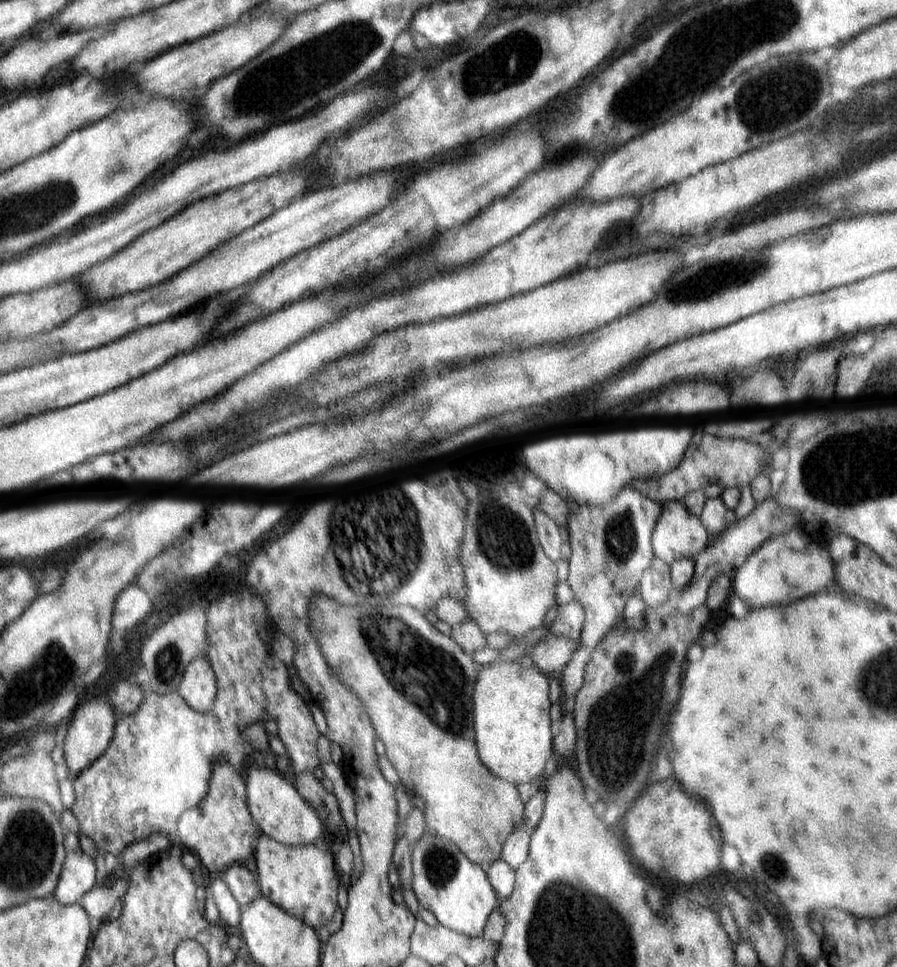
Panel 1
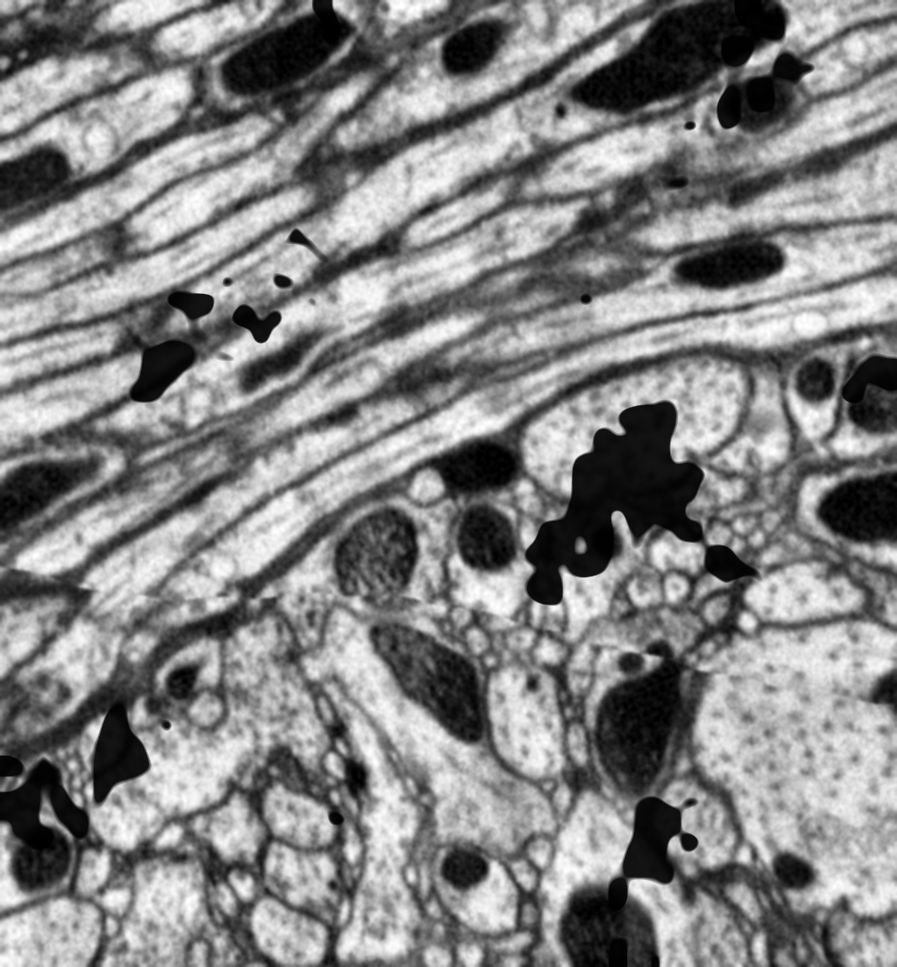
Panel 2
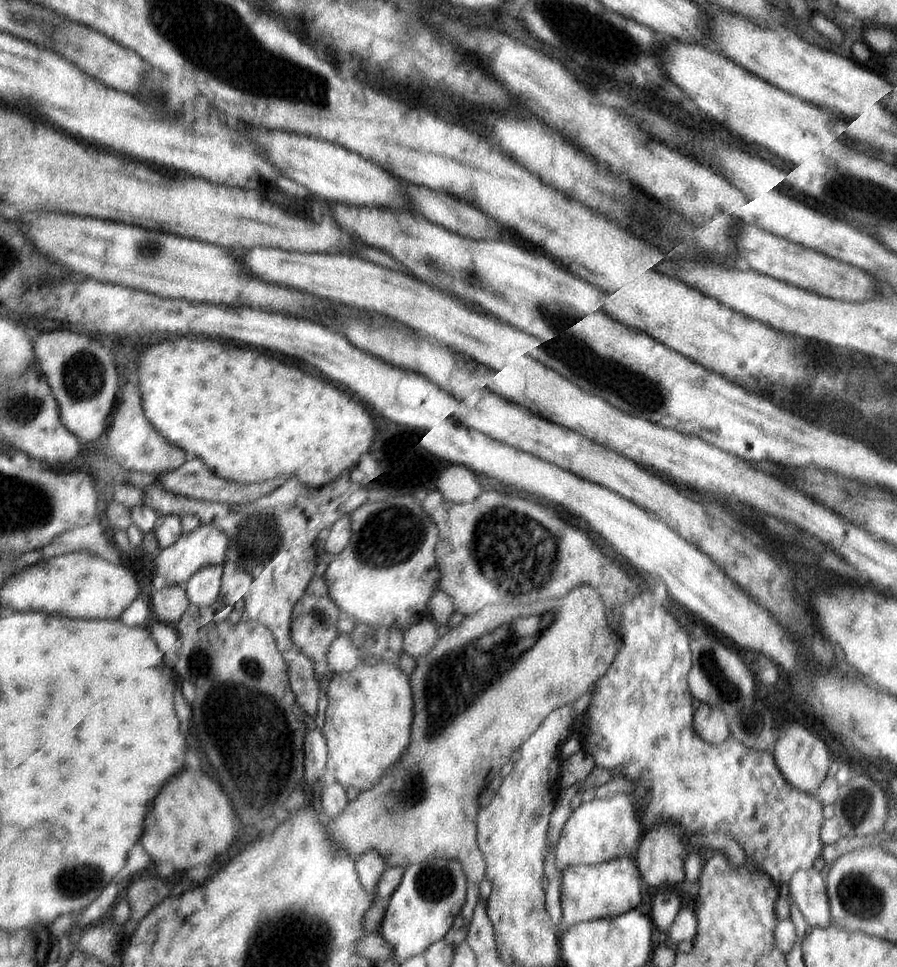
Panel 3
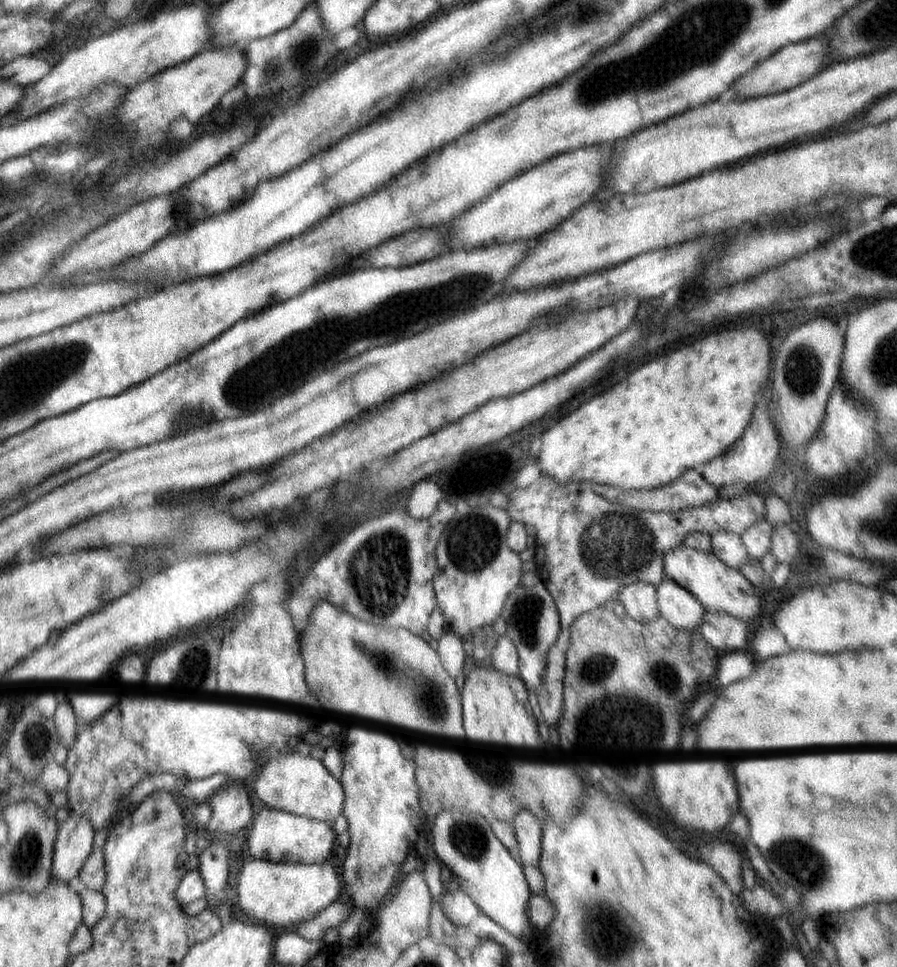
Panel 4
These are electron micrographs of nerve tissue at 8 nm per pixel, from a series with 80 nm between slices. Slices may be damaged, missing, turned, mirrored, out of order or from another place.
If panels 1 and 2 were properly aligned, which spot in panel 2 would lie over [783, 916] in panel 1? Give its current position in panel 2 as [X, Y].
[790, 917]

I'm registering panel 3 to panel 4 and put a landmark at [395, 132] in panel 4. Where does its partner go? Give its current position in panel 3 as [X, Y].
[479, 106]

